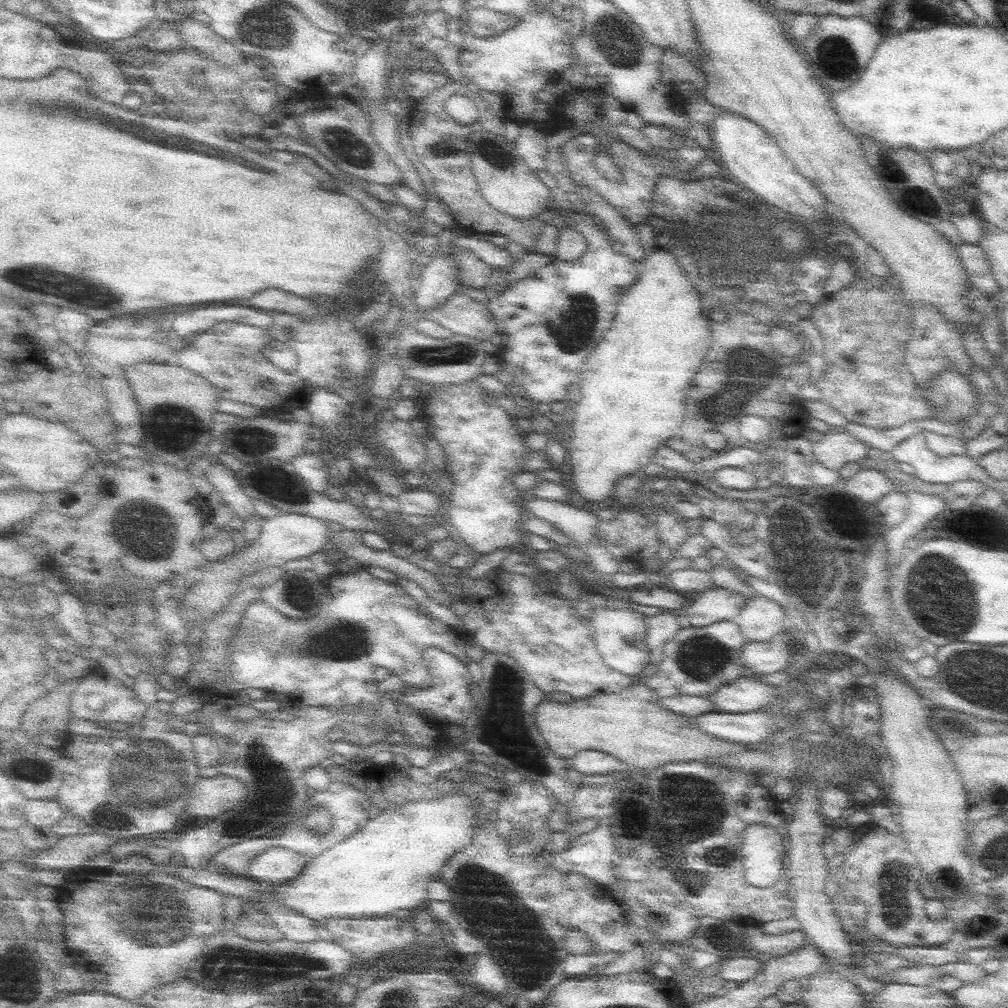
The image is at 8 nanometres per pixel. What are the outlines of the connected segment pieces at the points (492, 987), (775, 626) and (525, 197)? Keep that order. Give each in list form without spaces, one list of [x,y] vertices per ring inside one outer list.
[[[489,952],[478,954],[473,958],[478,958],[476,964],[472,964],[471,980],[482,988],[482,990],[489,991],[494,996],[501,996],[502,994],[509,994],[509,984],[504,974],[503,968],[490,956]]]
[[[760,594],[746,602],[736,621],[748,643],[766,645],[787,630],[786,609]]]
[[[479,131],[467,138],[467,149],[482,195],[490,206],[512,218],[532,218],[553,208],[551,189],[518,154],[515,141],[509,141],[505,135]]]

